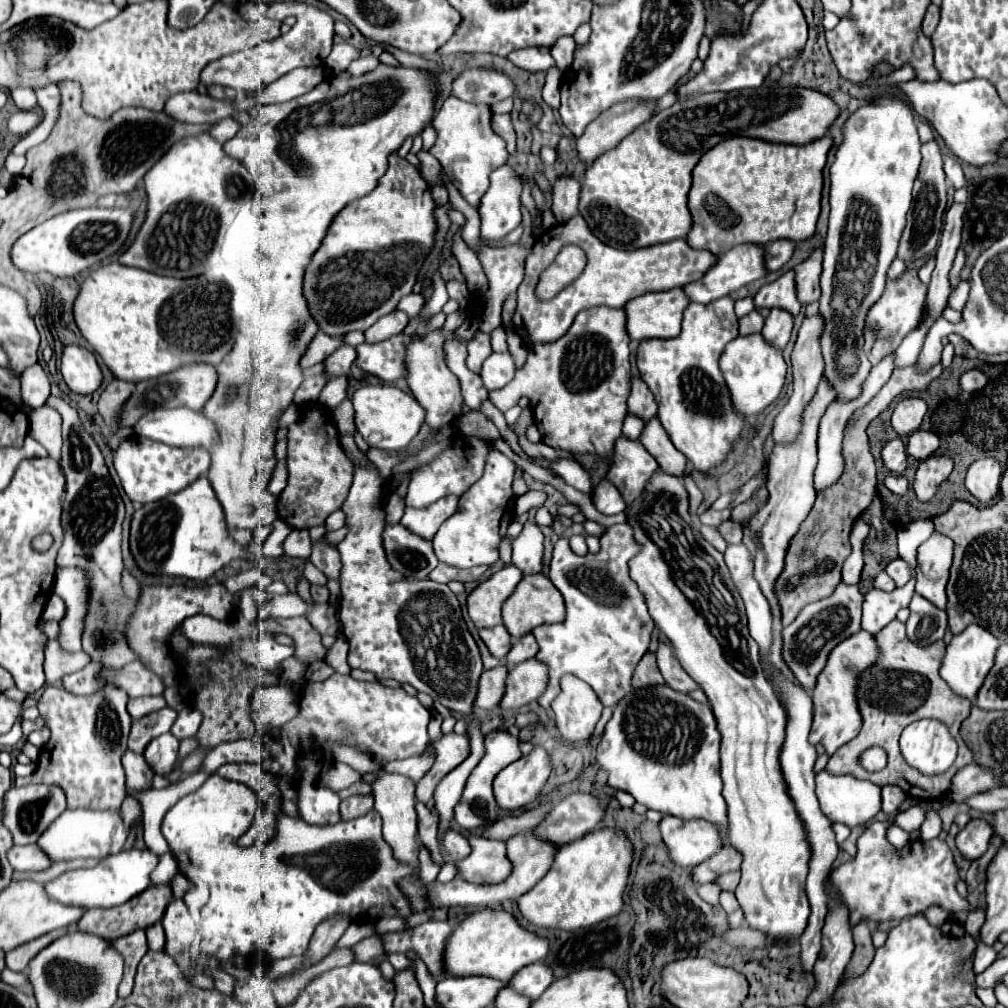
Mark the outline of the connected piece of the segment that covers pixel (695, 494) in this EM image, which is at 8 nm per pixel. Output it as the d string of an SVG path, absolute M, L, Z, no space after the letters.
M687 470L687 473L683 477L684 485L689 493L689 510L691 515L695 515L696 510L700 506L702 502L702 492L698 489L695 482L692 480L692 477L690 475L690 470Z

